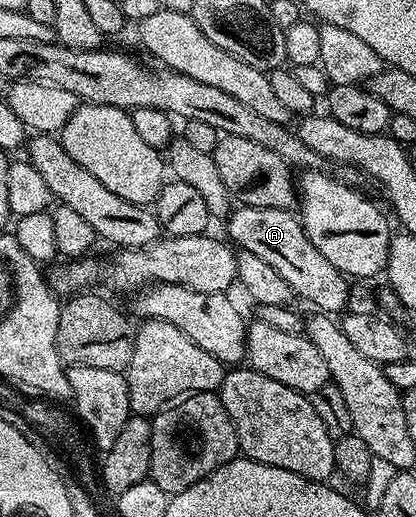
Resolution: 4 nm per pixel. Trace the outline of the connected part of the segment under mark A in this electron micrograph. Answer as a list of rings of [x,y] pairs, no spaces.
[[[239,204],[227,215],[225,225],[226,237],[239,250],[253,252],[253,256],[272,266],[289,283],[296,299],[304,298],[315,305],[316,311],[332,316],[342,315],[348,309],[352,283],[346,274],[333,268],[333,264],[313,248],[313,240],[309,240],[302,221],[291,210]]]

